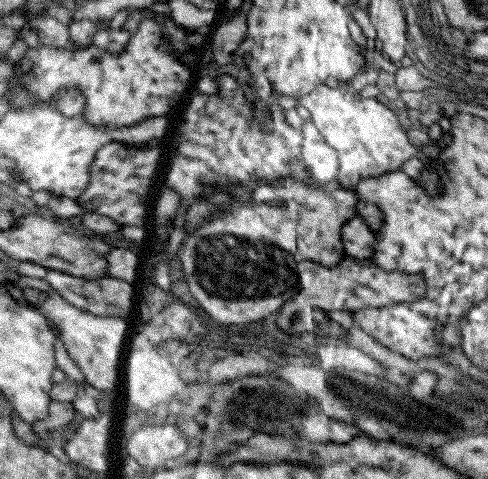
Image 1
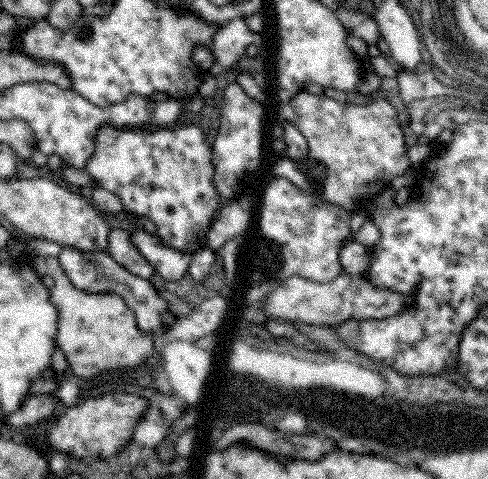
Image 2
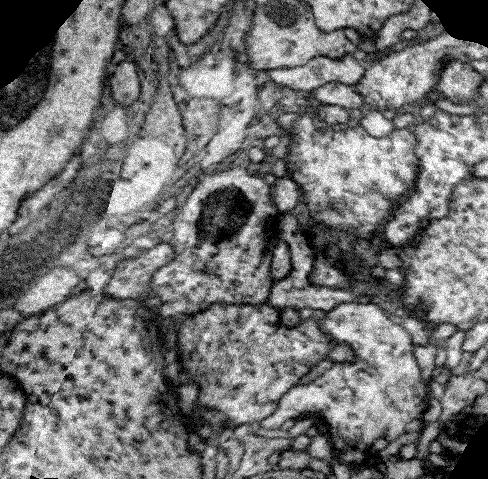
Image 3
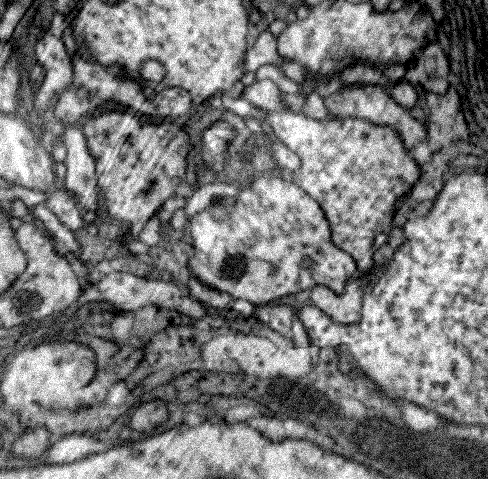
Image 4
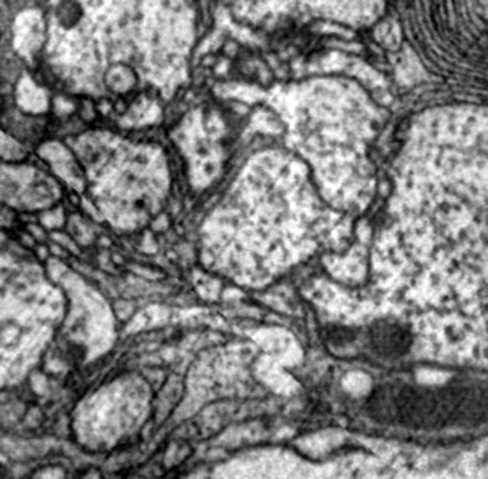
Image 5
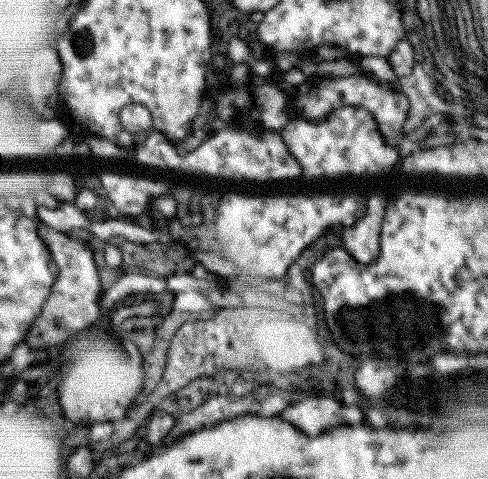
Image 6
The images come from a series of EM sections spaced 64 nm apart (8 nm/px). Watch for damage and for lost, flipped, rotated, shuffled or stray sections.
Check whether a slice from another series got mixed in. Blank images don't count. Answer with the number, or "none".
none

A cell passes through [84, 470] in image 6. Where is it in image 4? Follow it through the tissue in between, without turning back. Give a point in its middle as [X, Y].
[31, 446]

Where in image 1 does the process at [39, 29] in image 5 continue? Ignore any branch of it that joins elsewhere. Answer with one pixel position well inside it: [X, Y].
[82, 31]

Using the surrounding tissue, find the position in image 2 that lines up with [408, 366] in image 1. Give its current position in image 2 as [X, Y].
[398, 382]

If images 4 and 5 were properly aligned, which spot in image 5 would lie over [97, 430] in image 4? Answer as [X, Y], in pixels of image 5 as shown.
[137, 469]

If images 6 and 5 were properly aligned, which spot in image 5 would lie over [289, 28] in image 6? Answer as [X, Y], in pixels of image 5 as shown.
[276, 1]

